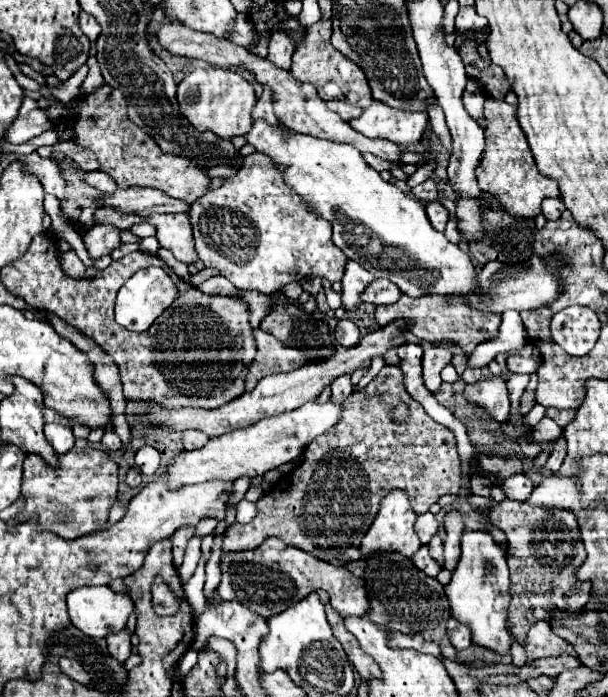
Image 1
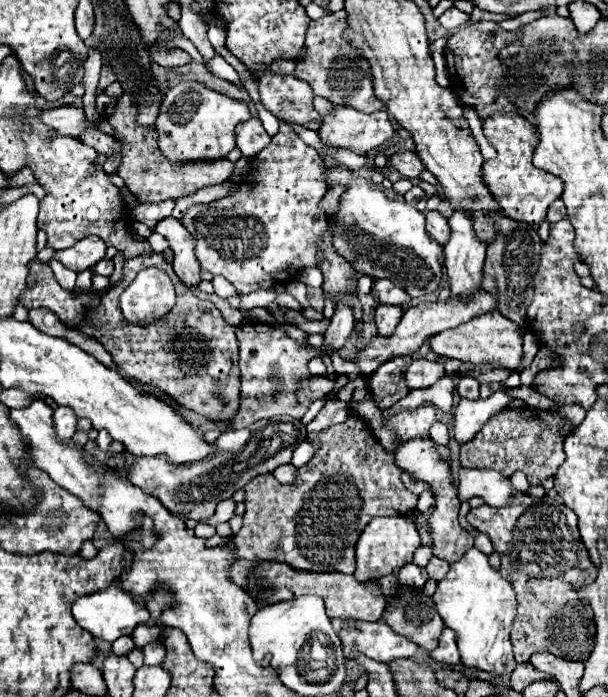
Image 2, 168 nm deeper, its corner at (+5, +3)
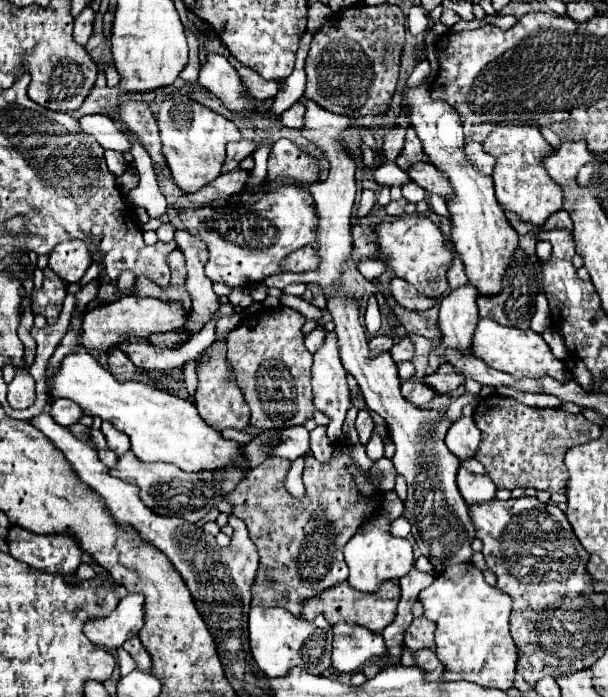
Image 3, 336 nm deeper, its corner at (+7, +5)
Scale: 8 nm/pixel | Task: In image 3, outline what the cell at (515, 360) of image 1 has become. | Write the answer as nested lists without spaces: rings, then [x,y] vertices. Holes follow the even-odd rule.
[[[444,363],[432,375],[422,377],[422,383],[426,383],[428,387],[434,387],[436,395],[448,395],[454,389],[458,389],[464,383],[464,379],[466,379],[464,375],[452,371],[452,367],[448,363]]]

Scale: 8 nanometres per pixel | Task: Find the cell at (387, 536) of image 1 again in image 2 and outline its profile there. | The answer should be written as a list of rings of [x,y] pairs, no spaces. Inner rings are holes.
[[[376,517],[372,519],[364,533],[360,535],[360,541],[356,543],[356,571],[354,577],[358,581],[368,581],[368,579],[378,579],[382,575],[388,575],[396,571],[398,567],[406,565],[412,561],[414,549],[420,545],[420,535],[412,519],[408,517]]]

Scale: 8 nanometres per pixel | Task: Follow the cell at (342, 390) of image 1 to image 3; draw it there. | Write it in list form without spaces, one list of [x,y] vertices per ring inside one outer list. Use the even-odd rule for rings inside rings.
[[[316,427],[310,433],[310,455],[316,457],[320,463],[326,463],[334,453],[334,443],[326,437],[326,427]]]

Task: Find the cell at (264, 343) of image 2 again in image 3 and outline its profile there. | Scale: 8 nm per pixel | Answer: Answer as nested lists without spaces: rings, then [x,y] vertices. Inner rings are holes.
[[[284,305],[260,309],[246,315],[226,339],[228,363],[232,365],[236,385],[242,389],[252,411],[250,425],[256,429],[304,425],[306,419],[314,417],[310,387],[312,355],[304,347],[304,335],[300,331],[304,323],[306,319],[298,311]]]

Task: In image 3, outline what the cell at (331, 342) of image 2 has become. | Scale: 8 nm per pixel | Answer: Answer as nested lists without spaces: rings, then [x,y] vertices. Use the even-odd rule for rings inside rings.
[[[330,333],[322,345],[322,349],[314,355],[314,365],[312,365],[312,399],[314,399],[314,407],[324,413],[330,423],[328,423],[328,437],[336,437],[334,441],[338,441],[338,437],[342,435],[342,423],[346,419],[346,411],[350,409],[350,389],[346,385],[346,369],[342,367],[342,361],[340,361],[340,355],[338,355],[338,339],[336,339],[336,333]]]

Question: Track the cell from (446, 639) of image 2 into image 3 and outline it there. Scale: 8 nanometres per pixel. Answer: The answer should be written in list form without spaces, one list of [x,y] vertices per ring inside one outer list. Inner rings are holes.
[[[422,649],[422,651],[416,651],[414,653],[414,665],[426,673],[430,673],[434,679],[438,679],[442,675],[442,663],[438,661],[436,653],[430,651],[430,649]]]

